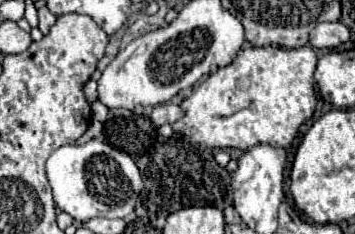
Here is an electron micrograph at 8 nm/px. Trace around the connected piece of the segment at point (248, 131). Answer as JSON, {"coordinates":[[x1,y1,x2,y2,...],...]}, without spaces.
{"coordinates":[[246,47,238,57,206,77,180,107,184,117,172,129,190,141,210,149,250,149,258,143,290,147,300,125,312,117,316,107,314,69,316,53,312,47]]}

